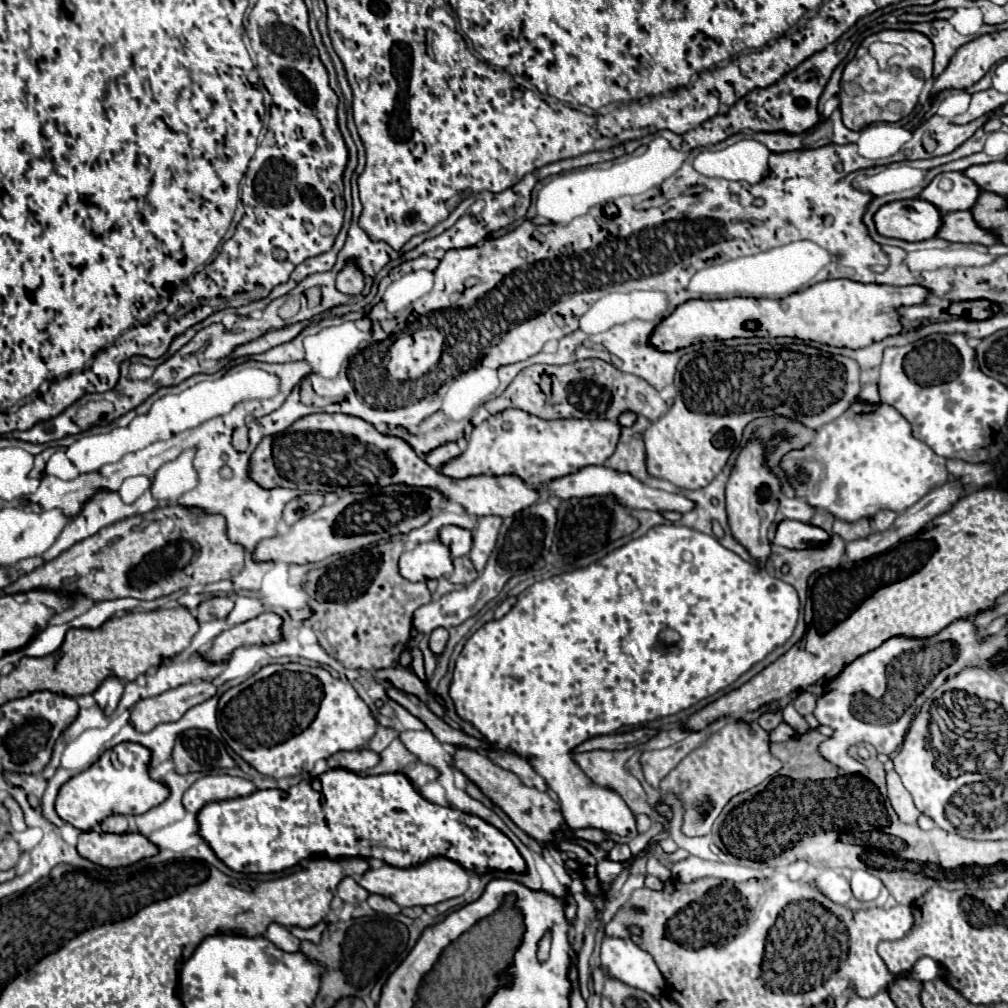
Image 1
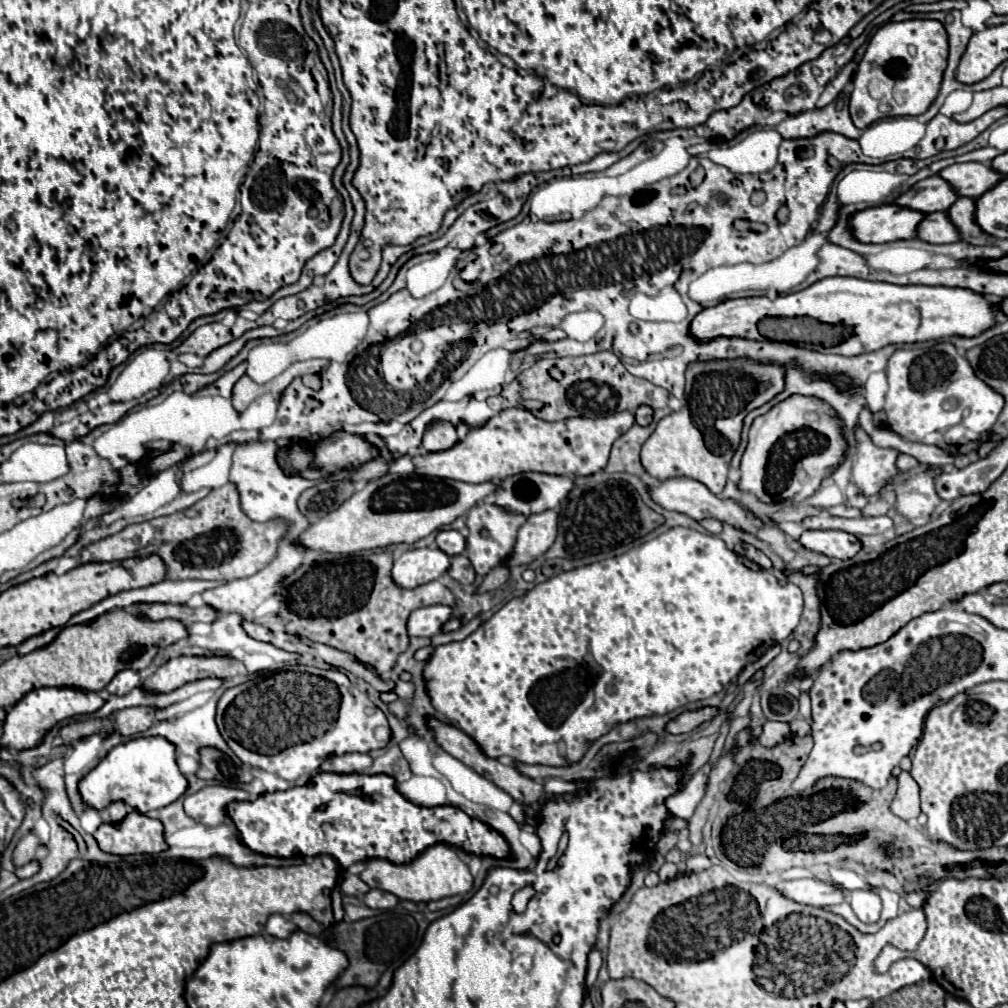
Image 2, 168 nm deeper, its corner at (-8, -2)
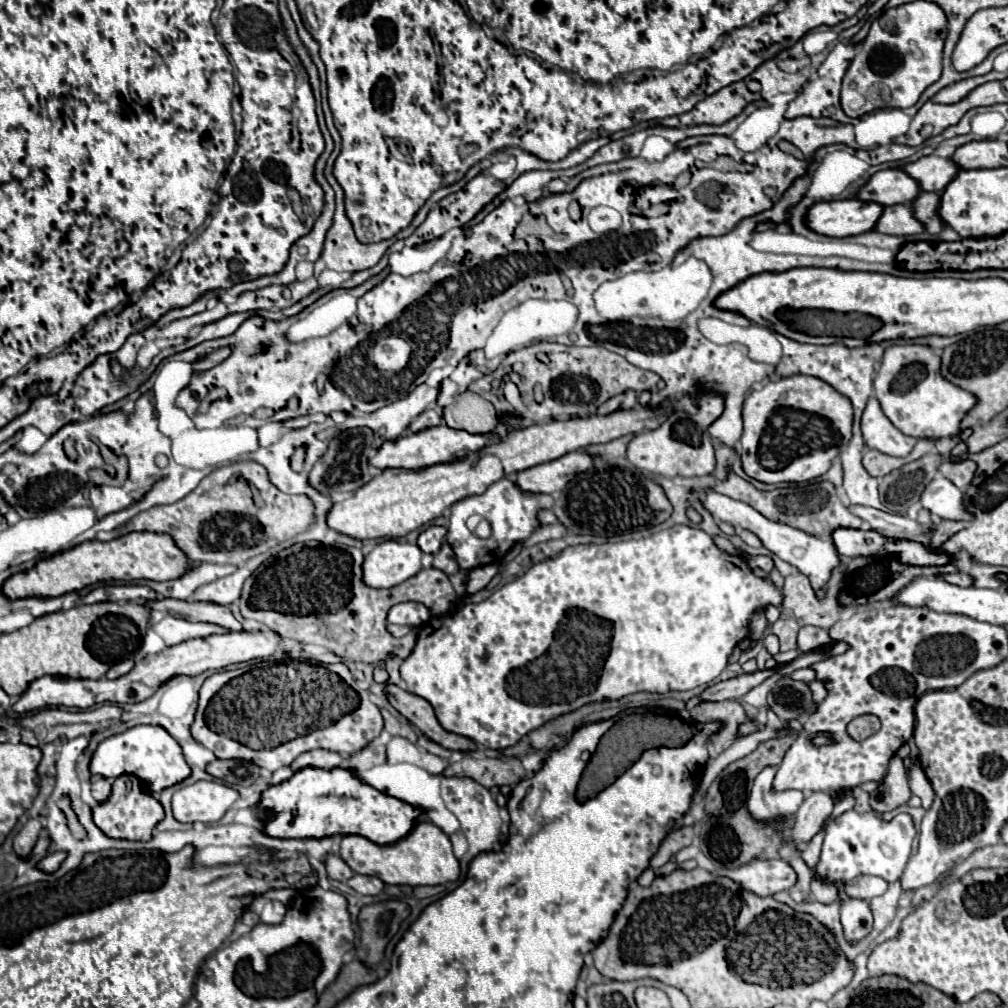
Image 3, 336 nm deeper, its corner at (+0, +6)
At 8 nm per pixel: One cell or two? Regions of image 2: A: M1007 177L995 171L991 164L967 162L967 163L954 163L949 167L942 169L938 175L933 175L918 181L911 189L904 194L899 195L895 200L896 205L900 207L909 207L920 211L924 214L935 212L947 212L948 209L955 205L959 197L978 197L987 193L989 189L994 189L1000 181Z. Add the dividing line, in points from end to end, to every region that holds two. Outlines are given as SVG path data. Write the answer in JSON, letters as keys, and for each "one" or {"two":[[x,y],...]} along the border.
{"A":{"two":[[938,174],[950,185],[959,196]]}}

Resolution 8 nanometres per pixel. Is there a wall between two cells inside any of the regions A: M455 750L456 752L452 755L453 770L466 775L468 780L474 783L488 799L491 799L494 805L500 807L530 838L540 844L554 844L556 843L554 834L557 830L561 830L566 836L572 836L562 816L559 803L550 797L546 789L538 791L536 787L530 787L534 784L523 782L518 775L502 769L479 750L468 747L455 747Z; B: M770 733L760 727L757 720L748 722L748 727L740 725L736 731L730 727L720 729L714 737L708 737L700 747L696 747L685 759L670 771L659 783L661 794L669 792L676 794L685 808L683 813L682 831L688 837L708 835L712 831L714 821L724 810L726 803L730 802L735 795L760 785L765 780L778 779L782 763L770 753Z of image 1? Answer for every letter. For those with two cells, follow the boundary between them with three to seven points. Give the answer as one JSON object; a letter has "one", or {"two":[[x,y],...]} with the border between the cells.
{"A":"one","B":"one"}

